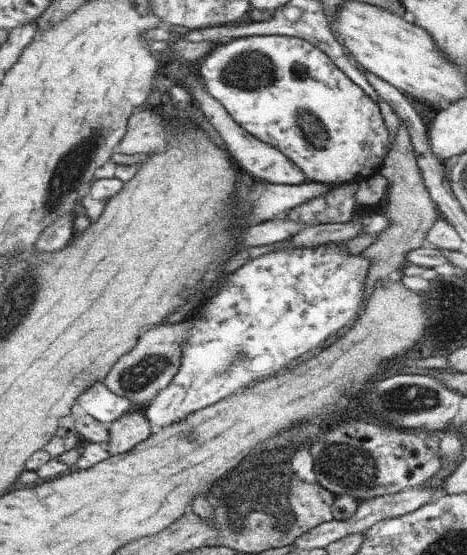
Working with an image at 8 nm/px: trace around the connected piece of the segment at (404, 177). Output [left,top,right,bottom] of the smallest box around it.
[361,122,440,304]

